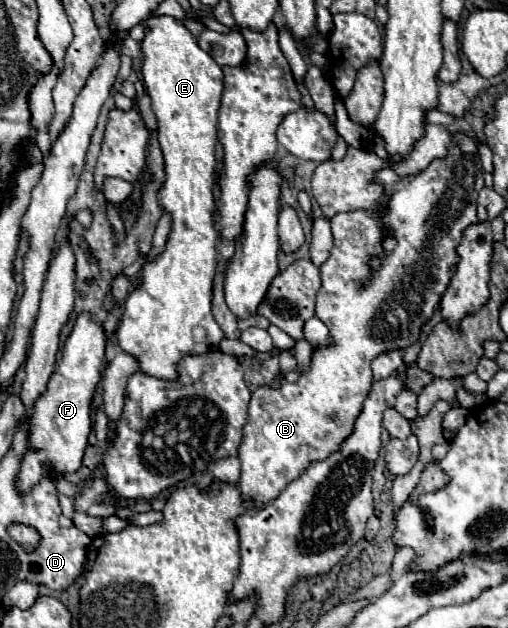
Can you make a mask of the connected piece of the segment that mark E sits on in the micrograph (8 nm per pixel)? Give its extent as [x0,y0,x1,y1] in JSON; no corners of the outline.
[117,16,223,380]

